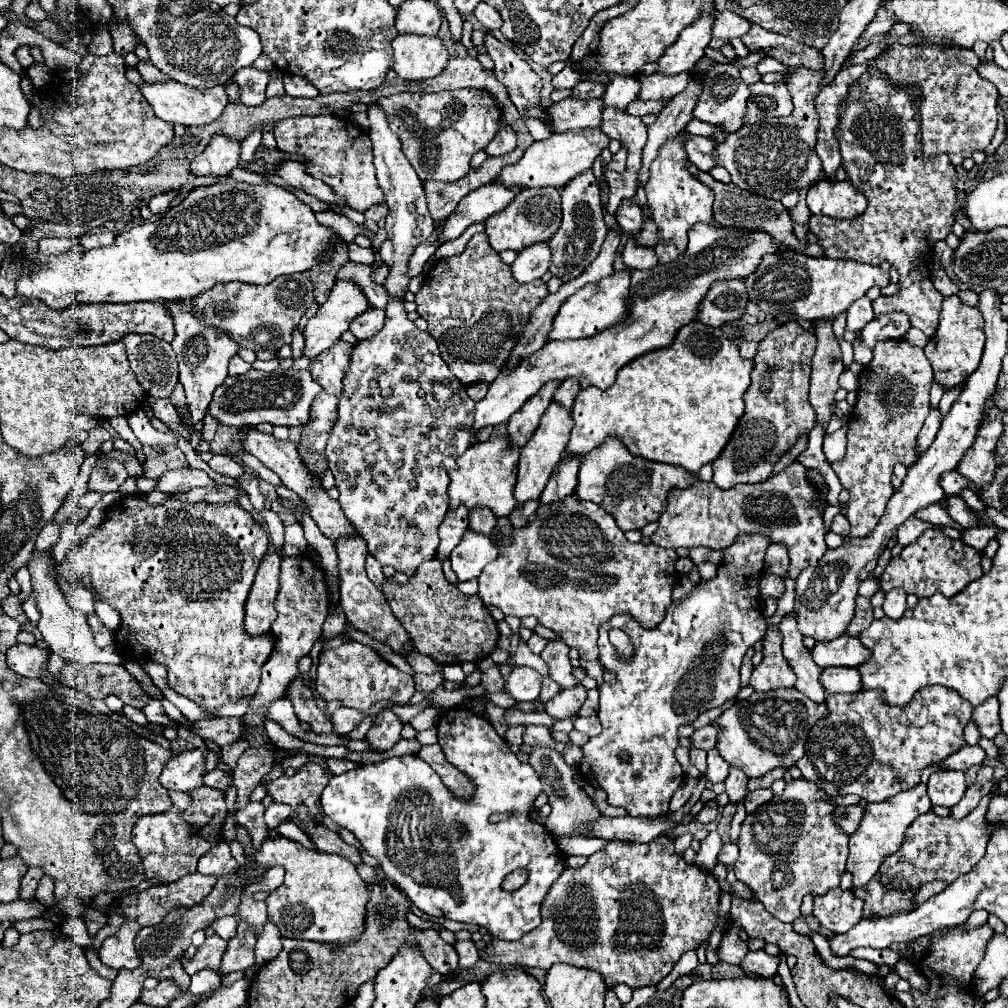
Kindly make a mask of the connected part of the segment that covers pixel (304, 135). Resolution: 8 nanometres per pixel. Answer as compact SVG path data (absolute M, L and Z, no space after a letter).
M295 116L275 126L275 138L279 150L305 156L309 160L307 172L329 184L349 208L367 212L373 204L383 202L383 192L375 180L375 166L371 160L371 140L355 122L339 116Z

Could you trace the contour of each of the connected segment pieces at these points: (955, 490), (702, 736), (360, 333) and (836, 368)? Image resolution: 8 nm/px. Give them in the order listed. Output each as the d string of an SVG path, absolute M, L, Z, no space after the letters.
M953 470L953 472L947 472L947 474L943 474L941 476L941 488L945 490L945 494L959 494L963 488L971 488L973 490L973 486L971 486L971 482L967 480L967 478L963 478L963 476L959 476L959 472L957 470Z
M705 726L691 734L691 748L711 750L711 748L715 748L715 740L717 740L717 728Z
M369 308L367 312L359 314L353 322L351 322L351 332L355 334L357 340L367 340L371 336L375 336L379 332L379 328L383 328L383 320L385 320L385 312L379 308Z
M819 320L815 324L815 336L817 336L817 350L813 356L809 402L817 412L817 422L827 424L831 420L831 404L839 388L837 380L845 368L843 362L839 362L841 350L833 334L833 322Z

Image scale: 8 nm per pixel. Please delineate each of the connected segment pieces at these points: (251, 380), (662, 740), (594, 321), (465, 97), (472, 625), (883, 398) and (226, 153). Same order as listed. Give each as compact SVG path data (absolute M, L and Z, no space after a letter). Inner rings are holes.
M251 368L241 376L227 376L227 380L215 388L209 404L209 414L225 426L257 426L269 422L273 426L303 426L309 420L309 408L321 386L311 378L309 370L277 368L273 372L261 372Z
M739 536L739 540L725 550L725 564L719 566L717 578L711 582L699 582L695 590L679 602L673 602L667 608L665 620L645 630L629 616L613 616L599 630L599 662L617 674L615 684L599 686L599 710L597 716L603 724L599 736L589 738L589 742L581 748L583 758L579 762L579 770L589 770L589 780L601 786L607 792L607 800L611 806L625 808L631 816L647 816L647 812L667 812L669 800L683 784L685 774L681 764L675 758L677 748L677 728L681 724L693 722L701 712L709 708L719 708L727 700L735 700L741 690L741 658L749 646L759 642L765 636L767 622L759 610L759 578L763 574L763 556L769 546L765 536ZM609 630L623 630L631 644L633 656L621 658L617 648L609 642ZM621 752L629 754L629 760L621 760Z
M619 270L613 272L611 276L603 278L601 282L587 284L581 290L577 290L573 296L569 296L563 306L559 308L553 330L549 332L549 340L567 340L567 338L589 338L595 336L611 326L623 324L625 316L631 312L631 302L629 302L629 282L631 282L631 270Z
M476 88L443 90L435 94L393 94L379 100L377 104L383 108L383 112L387 112L389 128L399 136L403 144L403 152L421 180L453 182L463 178L469 170L471 156L477 150L485 150L485 146L495 136L499 128L499 120L501 120L501 110L495 106L495 100L485 90Z
M437 558L423 562L417 568L415 576L409 578L405 586L397 586L393 578L387 578L383 584L383 594L393 614L401 620L401 624L409 632L415 650L437 660L439 664L479 662L485 656L489 656L497 646L499 630L489 610L485 610L479 596L475 598L461 594L453 584L449 584ZM411 588L417 590L411 592Z
M883 340L877 342L873 348L873 360L859 376L859 398L853 406L849 418L849 432L847 432L847 454L841 462L833 464L835 474L839 476L843 488L851 492L847 502L847 520L851 524L849 538L863 538L869 536L887 510L887 500L893 496L893 468L897 462L905 464L907 468L915 464L917 458L917 434L923 426L923 420L929 414L929 388L933 382L933 370L927 362L921 348L907 344L905 340Z
M213 136L209 146L191 162L195 176L227 176L239 164L239 142L227 136Z

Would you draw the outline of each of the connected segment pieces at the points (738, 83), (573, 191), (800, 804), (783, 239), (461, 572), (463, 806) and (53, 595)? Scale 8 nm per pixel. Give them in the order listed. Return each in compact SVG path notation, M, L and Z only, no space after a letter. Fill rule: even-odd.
M713 64L703 76L697 72L691 72L691 80L699 78L701 82L701 94L697 98L697 106L693 110L693 116L697 120L709 122L713 126L721 124L725 132L735 132L741 128L741 118L745 114L745 102L749 98L749 88L739 78L739 70L733 64Z
M593 170L581 172L571 180L567 186L561 188L561 206L563 206L563 220L559 232L549 240L553 258L549 270L553 276L559 276L563 282L577 278L585 266L589 266L601 250L601 244L607 236L607 224L603 220L603 204L599 200L599 186L593 176Z
M799 778L793 780L793 784L787 784L781 796L773 796L767 804L747 814L745 822L741 824L741 834L737 840L739 858L733 866L733 872L737 880L741 880L751 888L753 896L767 908L767 912L771 912L781 922L795 922L801 916L799 908L805 894L821 896L829 888L839 886L839 878L845 872L845 864L847 864L849 836L835 826L831 816L833 808L835 804L827 800L827 794L821 788Z
M687 162L687 170L699 180L703 182L705 186L709 186L713 192L715 192L715 202L713 202L713 214L715 214L715 222L719 226L729 226L729 228L743 228L743 230L761 230L761 232L767 232L773 240L779 240L779 244L787 246L787 248L793 248L793 250L799 250L803 254L811 254L811 256L823 256L823 250L817 246L811 246L811 244L805 244L801 242L795 232L793 232L793 224L791 224L791 218L787 214L787 208L777 202L777 200L771 200L771 198L765 198L765 196L757 196L757 194L751 194L739 186L735 186L733 182L729 184L723 184L723 182L717 182L711 174L695 168L695 164Z
M467 530L461 544L451 552L449 560L459 580L473 580L497 556L499 550L489 536Z
M453 708L441 714L437 734L447 760L475 782L477 792L471 800L465 802L447 792L437 772L433 772L431 766L417 756L397 756L359 766L343 776L331 776L327 788L323 790L325 802L321 798L325 814L335 824L351 830L361 846L379 860L385 876L407 892L409 900L429 916L483 926L499 940L521 940L527 932L541 924L541 902L545 900L551 884L565 870L565 862L557 854L559 850L553 834L549 834L543 824L529 820L529 808L541 794L537 772L529 764L519 762L519 758L509 750L509 744L495 732L491 722L475 716L471 710ZM507 810L515 812L509 820L491 822L493 814ZM457 824L463 824L467 832L459 834L455 830ZM515 870L527 870L529 880L519 890L505 892L501 884L505 876Z
M33 550L29 562L27 562L27 570L31 574L31 586L33 586L33 594L35 594L35 602L37 608L41 612L41 620L37 624L37 628L43 634L43 640L49 644L49 650L59 654L61 658L69 660L69 662L77 662L77 664L91 664L91 662L111 662L111 660L121 660L119 650L111 644L109 648L99 648L93 642L93 632L87 624L85 614L71 608L67 604L65 594L61 592L55 576L51 574L53 568L53 558L47 552L41 550Z

